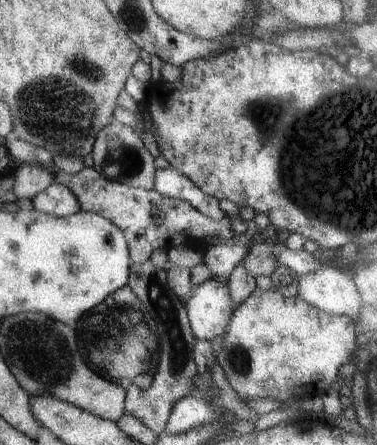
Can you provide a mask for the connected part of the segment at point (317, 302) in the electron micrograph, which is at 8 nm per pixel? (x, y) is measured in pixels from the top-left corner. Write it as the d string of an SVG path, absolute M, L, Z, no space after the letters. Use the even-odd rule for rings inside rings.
M320 265L315 272L298 277L299 298L327 314L347 316L357 328L361 298L345 268L337 270Z

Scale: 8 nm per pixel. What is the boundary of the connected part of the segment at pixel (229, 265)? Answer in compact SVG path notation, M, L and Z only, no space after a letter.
M216 244L203 250L203 264L212 276L226 277L244 260L248 247L245 244Z

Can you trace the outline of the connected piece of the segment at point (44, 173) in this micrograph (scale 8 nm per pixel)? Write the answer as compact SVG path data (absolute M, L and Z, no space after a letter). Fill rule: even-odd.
M23 164L13 170L13 196L32 199L40 190L53 183L54 171L39 164Z

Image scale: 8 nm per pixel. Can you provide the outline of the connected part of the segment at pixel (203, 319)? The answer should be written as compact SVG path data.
M210 277L201 282L183 305L196 340L211 341L226 331L233 310L229 288Z

